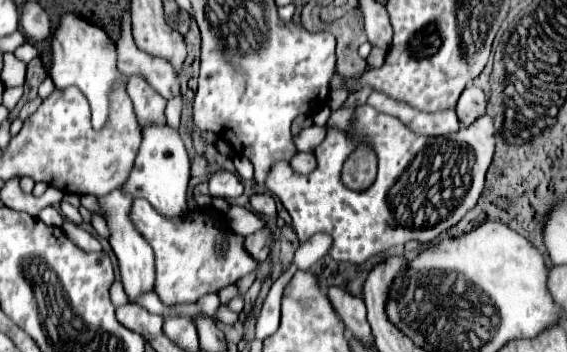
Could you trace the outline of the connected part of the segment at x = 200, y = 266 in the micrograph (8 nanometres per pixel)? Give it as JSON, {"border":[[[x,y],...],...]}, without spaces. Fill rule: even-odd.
{"border":[[[135,199],[131,209],[131,219],[135,221],[135,227],[143,237],[147,237],[149,245],[155,251],[155,293],[159,295],[161,303],[173,307],[173,305],[185,305],[185,303],[197,303],[199,297],[207,293],[217,293],[219,289],[239,281],[247,273],[251,273],[257,263],[251,259],[243,249],[243,237],[231,233],[225,225],[225,221],[217,219],[217,213],[213,209],[199,209],[193,213],[193,219],[187,217],[187,221],[167,221],[163,215],[159,215],[149,201]],[[227,235],[227,251],[223,259],[217,259],[215,255],[215,241],[219,237]]]}

